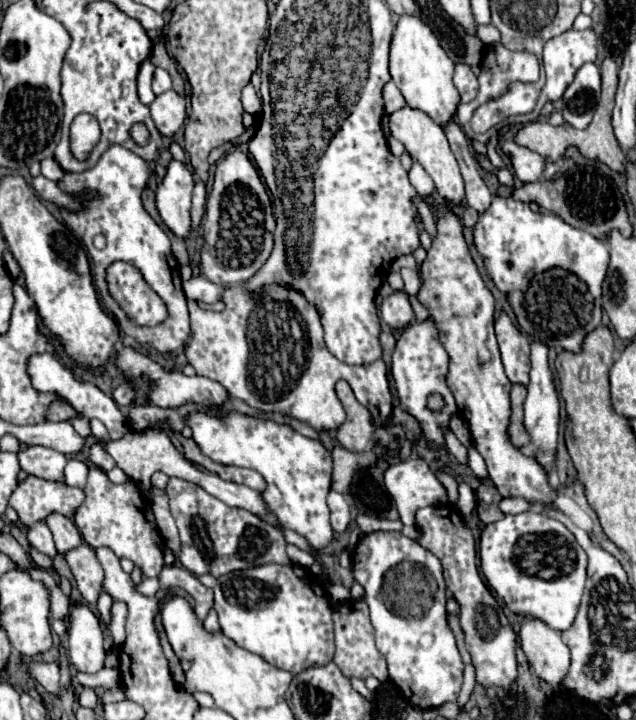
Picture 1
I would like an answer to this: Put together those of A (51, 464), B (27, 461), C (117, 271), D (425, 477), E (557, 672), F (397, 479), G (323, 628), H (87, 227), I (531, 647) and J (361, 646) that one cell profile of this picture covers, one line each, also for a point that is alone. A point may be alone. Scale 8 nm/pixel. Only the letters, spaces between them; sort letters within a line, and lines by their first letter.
A B
C
D F
E I
G
H
J

